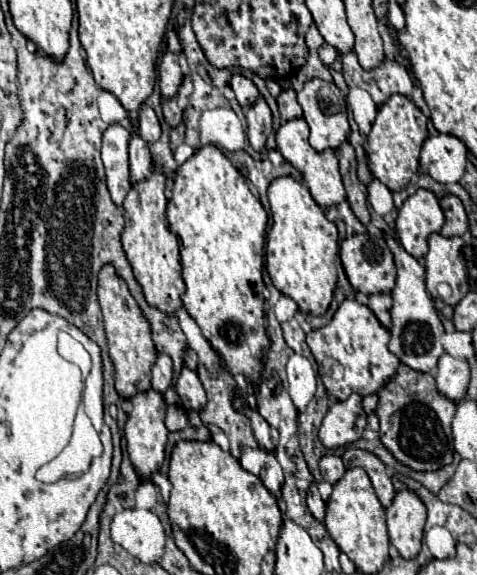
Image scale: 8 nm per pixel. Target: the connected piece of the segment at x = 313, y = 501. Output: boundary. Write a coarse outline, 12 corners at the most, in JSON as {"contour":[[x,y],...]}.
{"contour":[[312,482],[306,502],[316,520],[324,518],[326,504],[318,494],[318,482]]}

